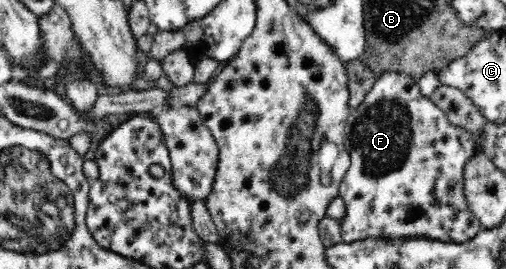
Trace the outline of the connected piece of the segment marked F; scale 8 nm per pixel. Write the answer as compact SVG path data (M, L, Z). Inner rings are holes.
M383 72L376 76L373 87L365 94L363 101L351 109L345 129L344 129L344 146L350 155L350 166L347 173L343 176L343 181L339 185L338 197L345 203L345 217L339 222L341 228L341 242L351 244L355 241L362 241L368 237L385 237L385 238L416 238L425 237L443 243L463 244L472 241L477 233L482 231L481 223L471 214L466 203L462 171L465 162L474 156L477 149L470 139L470 135L460 126L453 125L445 112L437 104L433 103L428 97L423 95L419 87L418 80L411 75L401 75L397 72Z

